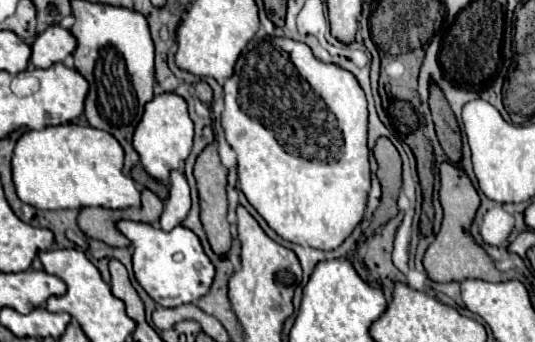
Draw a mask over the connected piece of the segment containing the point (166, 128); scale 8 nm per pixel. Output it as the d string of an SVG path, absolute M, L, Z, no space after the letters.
M159 94L145 106L145 114L133 136L133 146L141 156L145 172L153 180L169 184L169 172L179 170L185 164L193 146L193 138L194 124L187 114L187 102L177 94Z

